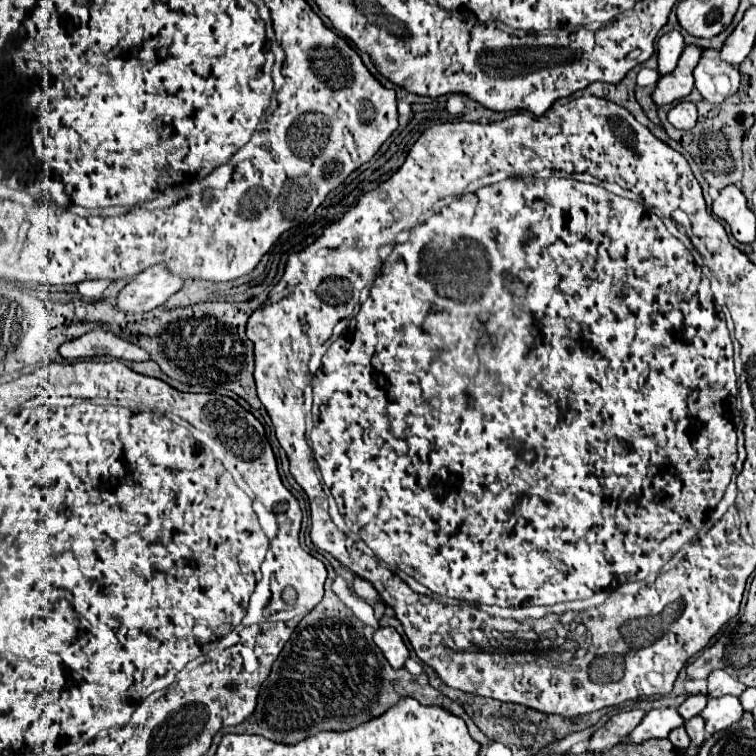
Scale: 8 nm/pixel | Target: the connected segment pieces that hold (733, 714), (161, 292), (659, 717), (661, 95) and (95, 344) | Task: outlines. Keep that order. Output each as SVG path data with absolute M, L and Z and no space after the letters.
M727 695L727 697L717 697L709 699L707 707L701 711L701 717L705 721L705 731L709 735L729 729L743 717L743 707L737 697Z
M155 265L139 273L117 297L117 309L123 313L145 313L163 305L185 283L185 277L173 275L167 267Z
M653 709L643 717L641 725L637 725L627 737L623 737L621 743L639 745L647 739L665 739L669 731L681 727L683 723L685 721L677 713L677 709Z
M687 45L675 71L663 75L653 91L653 101L661 107L685 99L693 91L693 69L701 59L701 49L697 45Z
M93 329L85 335L71 339L59 347L61 357L75 361L75 359L87 359L87 357L115 357L123 361L149 361L149 353L129 341L119 339L111 331L105 329Z

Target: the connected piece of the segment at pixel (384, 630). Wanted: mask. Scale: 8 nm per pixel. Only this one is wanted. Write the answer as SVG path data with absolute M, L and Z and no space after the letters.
M379 627L373 635L373 641L383 651L393 669L401 669L409 659L409 649L393 627Z

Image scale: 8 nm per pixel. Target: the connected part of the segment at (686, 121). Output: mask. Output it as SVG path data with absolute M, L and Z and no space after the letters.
M681 101L669 111L667 117L677 129L693 129L697 123L697 107L689 101Z

